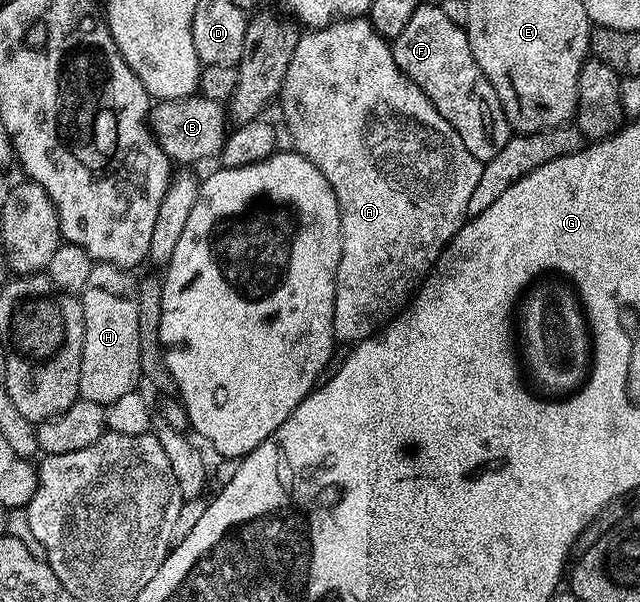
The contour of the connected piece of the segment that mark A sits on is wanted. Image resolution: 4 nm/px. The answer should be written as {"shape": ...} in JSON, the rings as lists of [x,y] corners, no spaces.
{"shape":[[[339,18],[333,24],[325,24],[323,28],[312,28],[303,31],[299,35],[296,42],[296,50],[292,50],[292,62],[288,62],[288,74],[284,74],[284,82],[280,93],[280,104],[282,100],[282,116],[286,119],[286,128],[290,131],[290,140],[293,151],[299,152],[304,158],[308,158],[308,162],[312,162],[312,166],[316,166],[316,170],[320,170],[320,174],[324,174],[324,178],[328,178],[328,186],[332,186],[332,194],[336,194],[336,202],[340,210],[340,262],[336,270],[336,282],[334,283],[334,339],[342,342],[342,340],[350,340],[349,342],[357,342],[359,340],[367,340],[368,337],[375,335],[379,330],[386,327],[403,308],[406,307],[408,301],[418,291],[419,284],[425,280],[426,275],[430,273],[431,268],[438,263],[438,256],[446,249],[446,243],[451,240],[457,232],[462,229],[462,225],[466,223],[468,217],[468,202],[472,199],[472,190],[476,190],[476,182],[480,182],[480,174],[482,173],[483,161],[477,160],[472,154],[468,154],[468,146],[464,146],[460,134],[456,134],[456,130],[452,130],[452,126],[448,126],[448,122],[444,122],[444,118],[440,118],[440,110],[436,110],[436,106],[432,106],[432,102],[416,87],[411,80],[406,77],[396,66],[394,61],[394,50],[391,41],[385,36],[381,36],[376,29],[370,25],[369,19],[366,18]]]}

